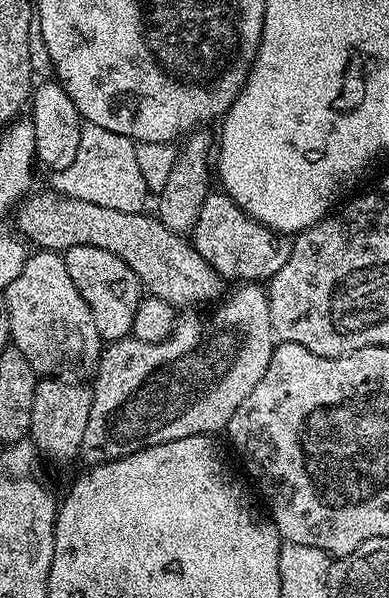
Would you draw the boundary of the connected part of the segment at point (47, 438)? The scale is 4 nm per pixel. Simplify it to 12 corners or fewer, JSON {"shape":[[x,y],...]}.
{"shape":[[37,380],[30,440],[56,465],[80,457],[86,384]]}

